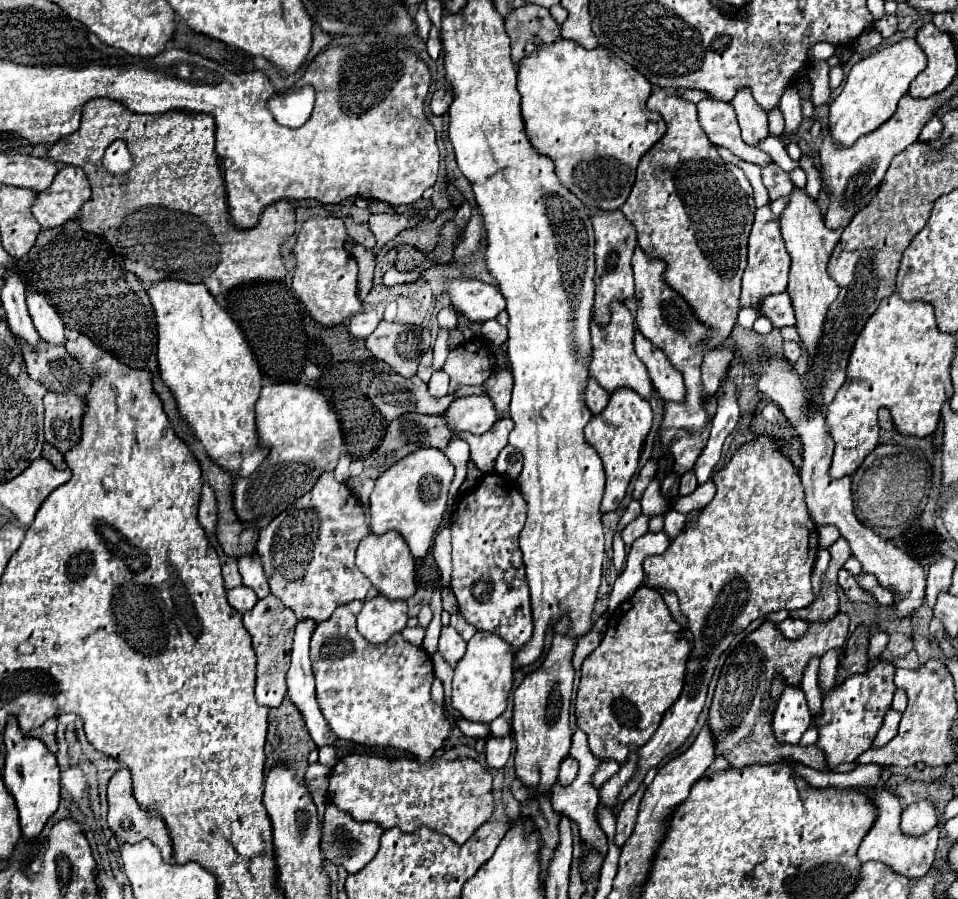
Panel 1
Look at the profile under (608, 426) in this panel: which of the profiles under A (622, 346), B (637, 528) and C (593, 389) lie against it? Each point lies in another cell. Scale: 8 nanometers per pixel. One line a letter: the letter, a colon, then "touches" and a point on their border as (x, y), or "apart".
A: touches (632, 390)
B: apart
C: touches (604, 407)

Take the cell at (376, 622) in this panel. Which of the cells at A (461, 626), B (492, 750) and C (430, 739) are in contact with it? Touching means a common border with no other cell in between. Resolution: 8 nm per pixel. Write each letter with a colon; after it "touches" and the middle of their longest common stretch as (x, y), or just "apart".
A: apart
B: apart
C: touches (364, 636)

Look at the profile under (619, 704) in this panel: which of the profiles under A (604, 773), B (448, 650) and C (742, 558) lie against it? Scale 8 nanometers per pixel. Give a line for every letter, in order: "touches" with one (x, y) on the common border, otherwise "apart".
A: touches (612, 760)
B: apart
C: touches (672, 703)

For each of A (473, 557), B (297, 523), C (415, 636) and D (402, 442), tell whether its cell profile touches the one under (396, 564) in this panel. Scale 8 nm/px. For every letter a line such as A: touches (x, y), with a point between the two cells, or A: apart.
A: apart
B: touches (356, 563)
C: apart
D: apart

